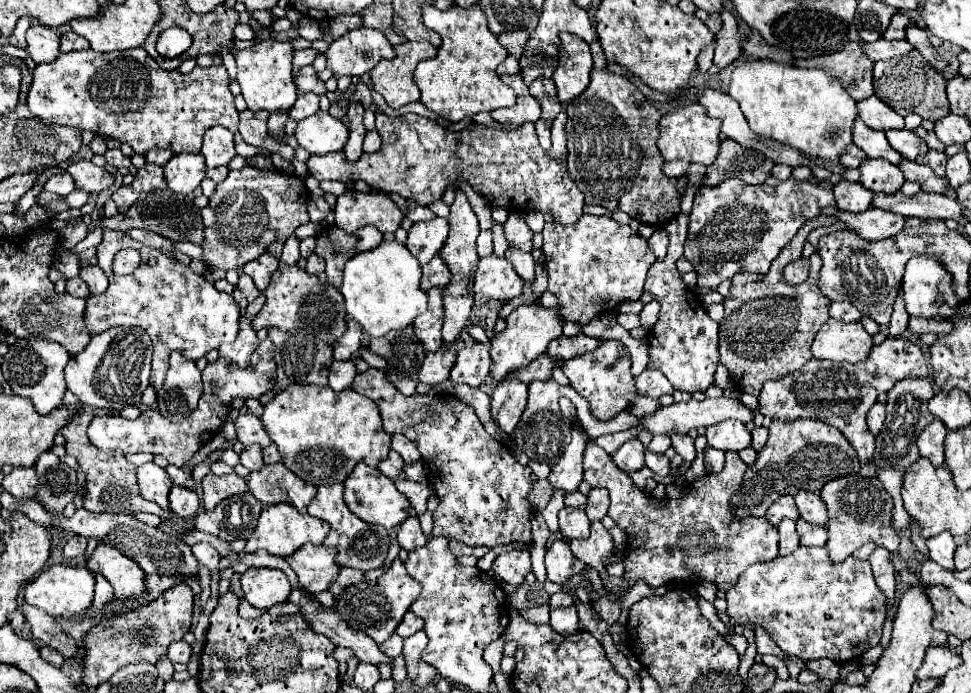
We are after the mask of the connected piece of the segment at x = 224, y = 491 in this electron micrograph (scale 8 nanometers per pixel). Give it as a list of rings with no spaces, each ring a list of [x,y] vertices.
[[[207,474],[201,480],[203,486],[203,510],[213,510],[217,508],[217,504],[229,496],[239,496],[245,494],[247,488],[247,480],[243,480],[241,476],[233,474],[225,474],[225,476],[215,476],[215,474]]]

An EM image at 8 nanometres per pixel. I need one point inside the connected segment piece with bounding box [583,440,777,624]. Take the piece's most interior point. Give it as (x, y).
(695, 537)

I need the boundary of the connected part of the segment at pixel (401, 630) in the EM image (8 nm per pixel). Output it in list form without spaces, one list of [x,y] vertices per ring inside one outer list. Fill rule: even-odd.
[[[409,610],[409,612],[403,616],[403,620],[401,620],[401,624],[397,626],[395,632],[397,632],[401,638],[409,638],[409,636],[411,636],[413,632],[417,632],[417,630],[423,630],[423,620]]]

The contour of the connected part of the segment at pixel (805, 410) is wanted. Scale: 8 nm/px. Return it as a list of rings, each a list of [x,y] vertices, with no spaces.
[[[887,338],[883,344],[873,346],[869,358],[859,364],[841,362],[839,368],[835,362],[823,360],[819,368],[793,372],[781,380],[771,380],[763,384],[759,394],[759,412],[773,420],[793,422],[797,418],[821,420],[829,426],[841,430],[841,434],[855,448],[861,462],[873,458],[875,436],[867,430],[865,414],[875,404],[877,394],[889,392],[899,380],[905,378],[925,378],[929,374],[925,356],[921,348],[905,338]]]

